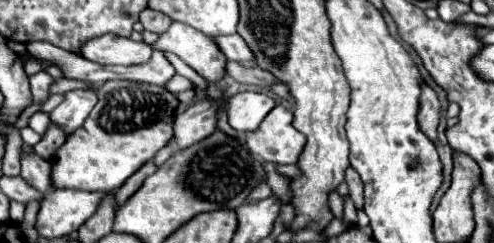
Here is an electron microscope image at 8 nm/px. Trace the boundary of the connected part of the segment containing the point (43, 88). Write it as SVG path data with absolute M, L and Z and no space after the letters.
M29 78L29 84L31 84L31 96L33 96L33 102L45 102L49 98L49 86L53 84L55 80L53 78Z

